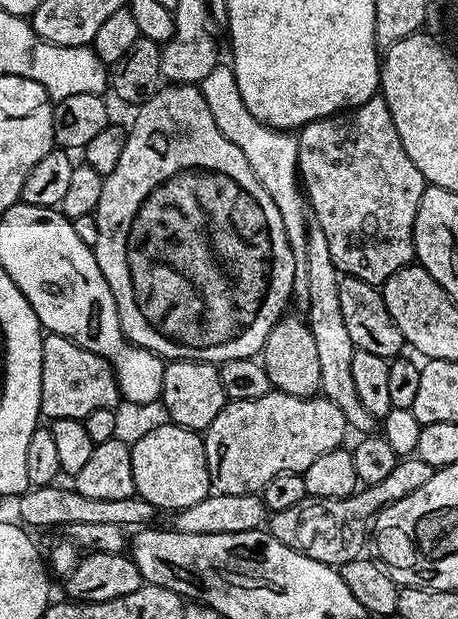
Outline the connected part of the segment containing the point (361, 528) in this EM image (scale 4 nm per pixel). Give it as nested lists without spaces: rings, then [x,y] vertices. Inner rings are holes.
[[[415,456],[401,458],[397,461],[394,472],[385,476],[377,486],[365,486],[356,493],[345,498],[309,498],[305,496],[291,508],[275,511],[267,519],[266,529],[286,548],[298,552],[302,556],[310,556],[310,560],[318,560],[322,564],[339,568],[350,560],[361,557],[365,553],[364,541],[369,541],[370,527],[373,525],[377,512],[383,506],[402,500],[402,496],[410,496],[430,476],[434,468],[426,464],[426,460]]]

